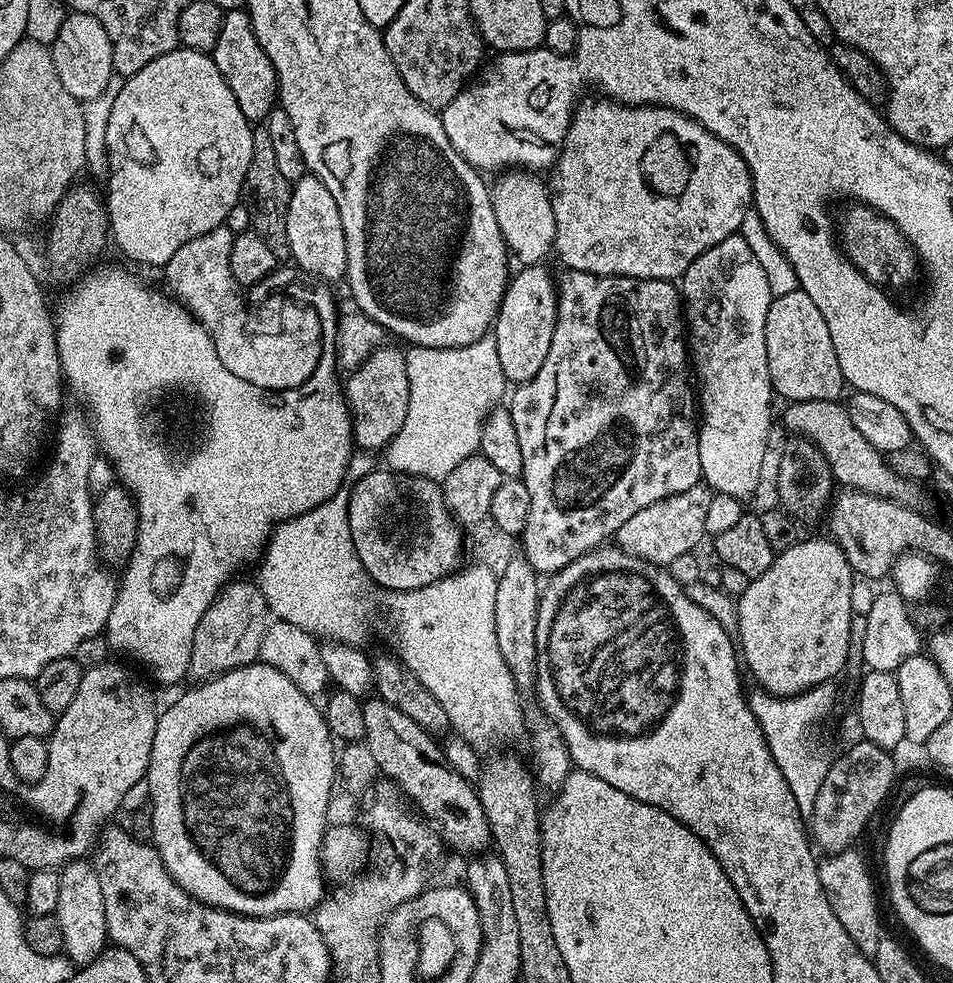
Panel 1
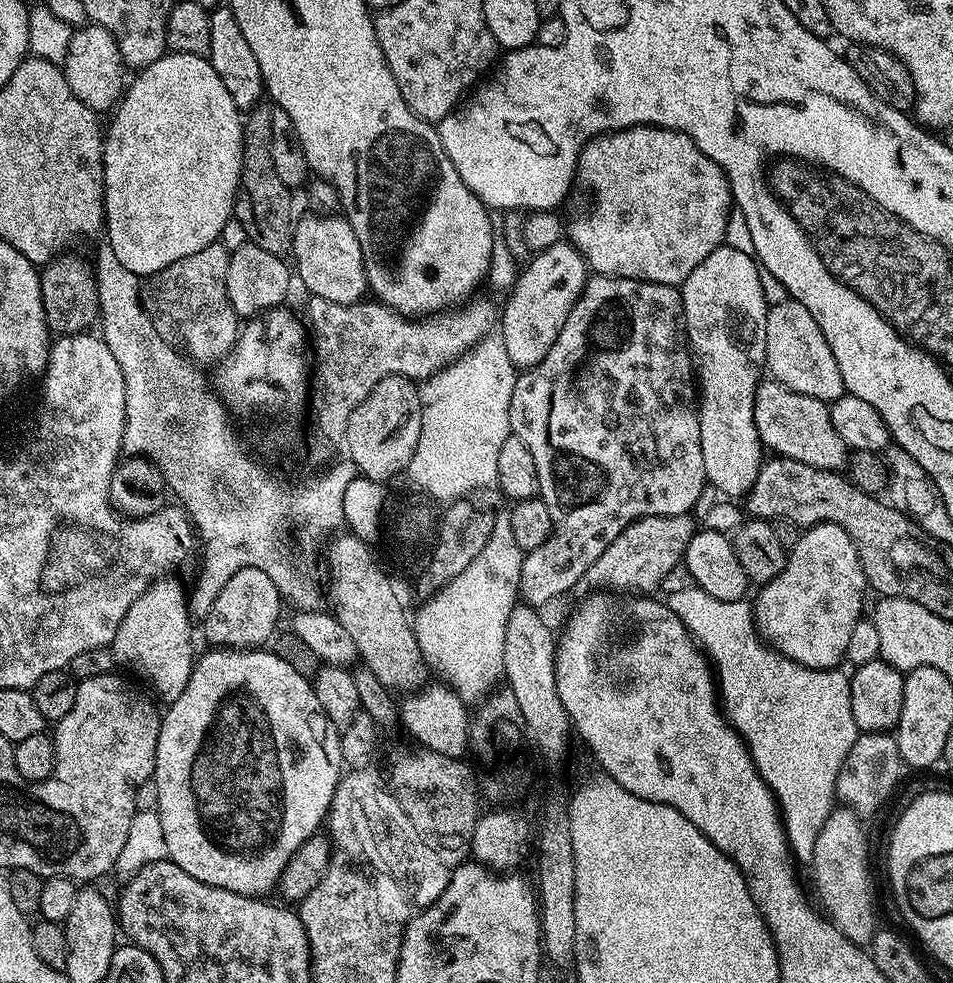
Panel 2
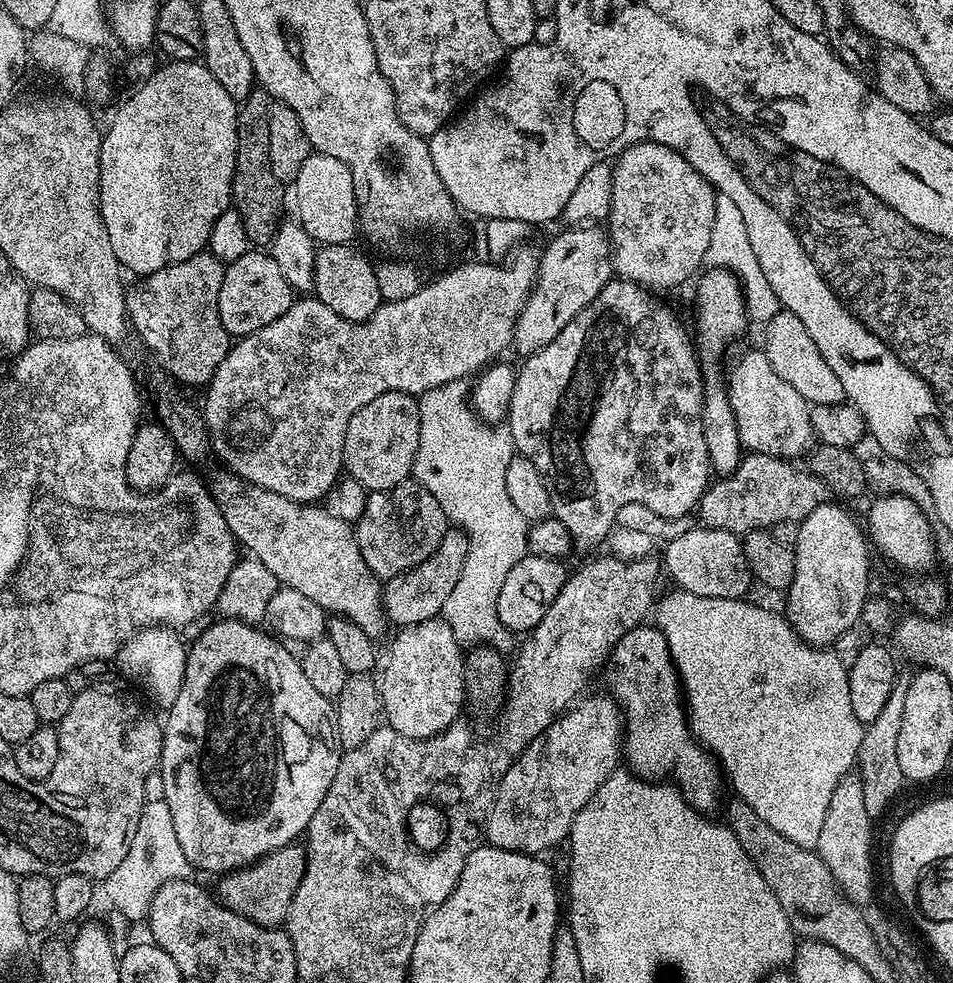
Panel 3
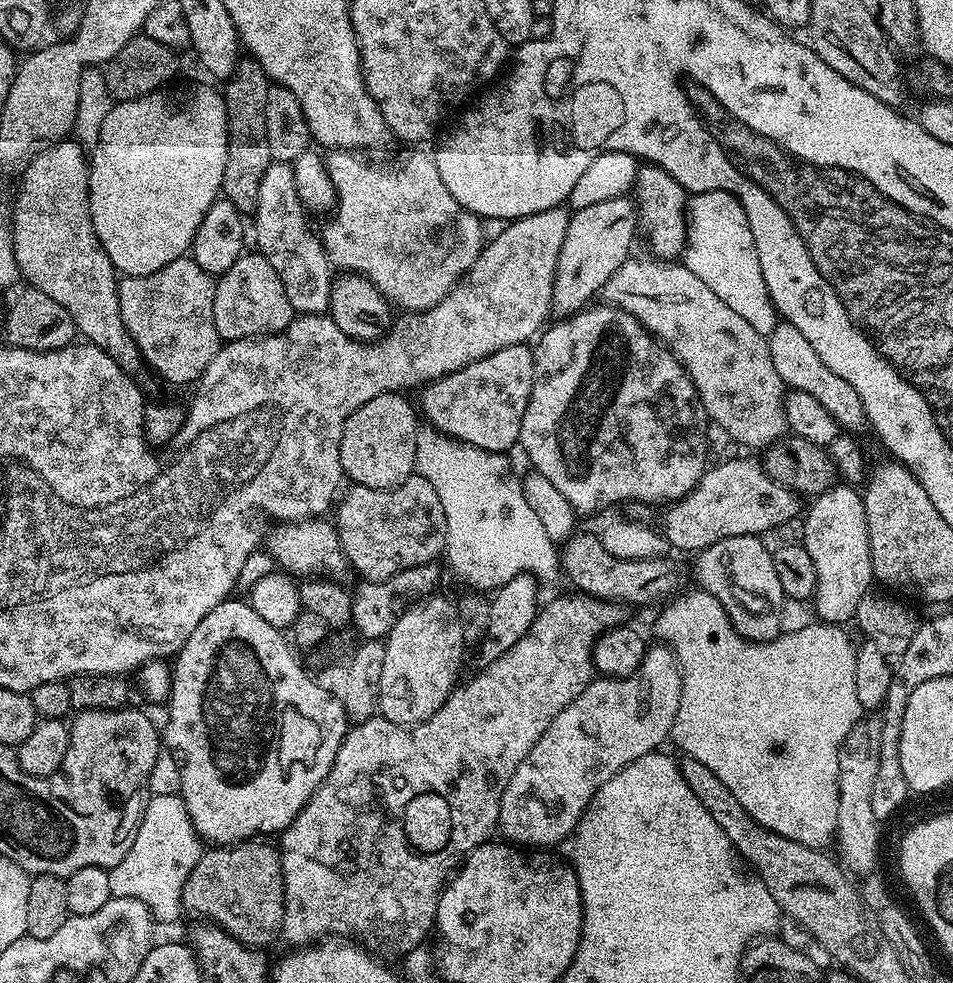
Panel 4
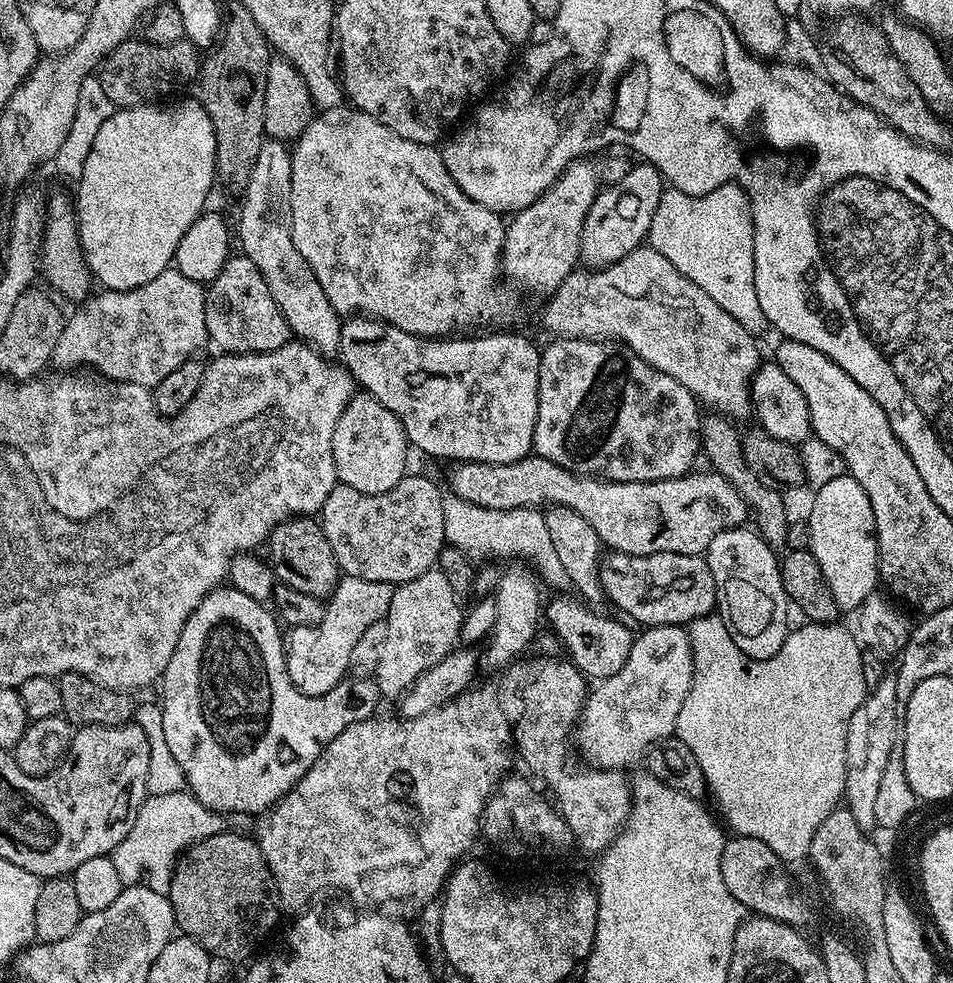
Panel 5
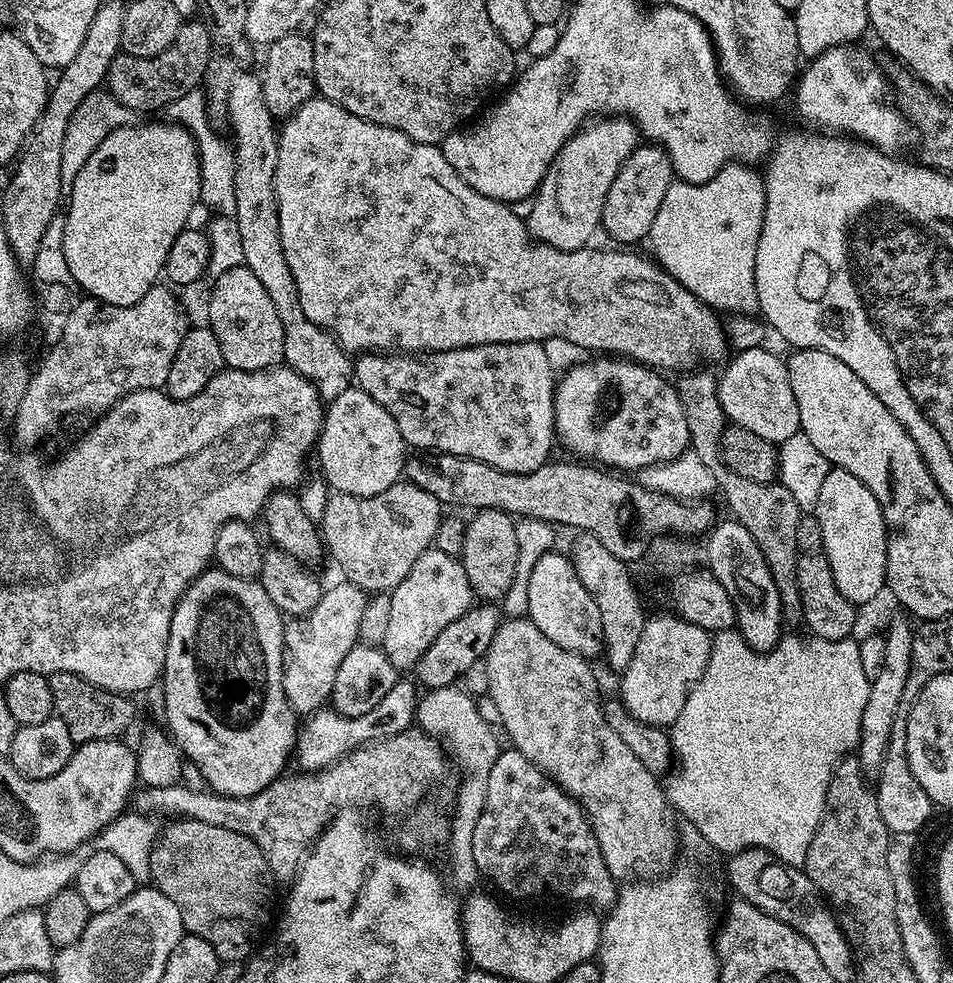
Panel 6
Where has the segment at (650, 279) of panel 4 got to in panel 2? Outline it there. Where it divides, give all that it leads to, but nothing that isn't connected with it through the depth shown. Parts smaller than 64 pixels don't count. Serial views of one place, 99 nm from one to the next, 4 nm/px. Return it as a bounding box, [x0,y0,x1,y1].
[754,379,850,472]

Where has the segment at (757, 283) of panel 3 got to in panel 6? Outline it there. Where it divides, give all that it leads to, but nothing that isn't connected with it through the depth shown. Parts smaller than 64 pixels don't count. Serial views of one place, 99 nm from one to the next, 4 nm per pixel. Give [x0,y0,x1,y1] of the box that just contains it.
[647,163,764,314]

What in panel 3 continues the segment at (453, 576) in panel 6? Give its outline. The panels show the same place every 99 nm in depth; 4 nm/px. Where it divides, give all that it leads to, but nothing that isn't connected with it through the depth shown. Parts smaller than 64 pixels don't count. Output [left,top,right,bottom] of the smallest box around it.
[378,618,465,740]

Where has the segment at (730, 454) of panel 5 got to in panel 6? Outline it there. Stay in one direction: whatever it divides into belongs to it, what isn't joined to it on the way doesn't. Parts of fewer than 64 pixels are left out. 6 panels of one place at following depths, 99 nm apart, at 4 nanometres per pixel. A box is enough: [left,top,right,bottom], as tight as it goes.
[675,370,804,624]

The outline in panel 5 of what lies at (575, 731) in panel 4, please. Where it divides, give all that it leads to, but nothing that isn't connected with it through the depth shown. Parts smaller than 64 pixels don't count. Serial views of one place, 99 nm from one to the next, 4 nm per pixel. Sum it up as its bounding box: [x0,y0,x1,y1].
[578,624,694,770]

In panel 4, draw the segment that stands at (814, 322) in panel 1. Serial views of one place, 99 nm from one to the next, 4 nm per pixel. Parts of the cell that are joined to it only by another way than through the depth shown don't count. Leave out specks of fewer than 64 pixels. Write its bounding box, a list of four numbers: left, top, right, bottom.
[767,322,865,430]

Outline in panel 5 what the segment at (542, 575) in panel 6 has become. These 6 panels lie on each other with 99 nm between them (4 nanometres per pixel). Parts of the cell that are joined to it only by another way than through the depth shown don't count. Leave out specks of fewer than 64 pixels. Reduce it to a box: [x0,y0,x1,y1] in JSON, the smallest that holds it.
[546,596,634,674]

